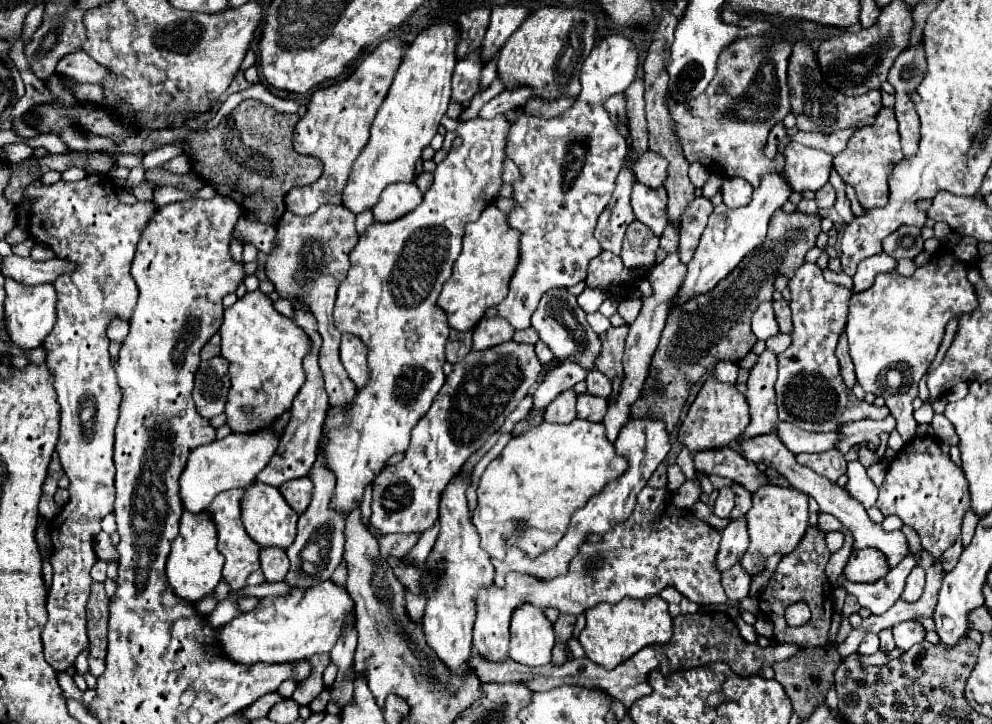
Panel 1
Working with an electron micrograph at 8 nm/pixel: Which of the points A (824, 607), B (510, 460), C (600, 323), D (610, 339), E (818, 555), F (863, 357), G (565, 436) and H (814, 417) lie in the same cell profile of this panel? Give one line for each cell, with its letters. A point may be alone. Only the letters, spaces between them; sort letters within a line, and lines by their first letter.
A E
B G
C
D
F
H

